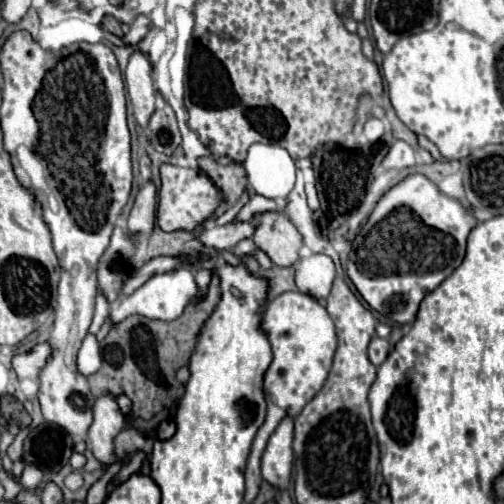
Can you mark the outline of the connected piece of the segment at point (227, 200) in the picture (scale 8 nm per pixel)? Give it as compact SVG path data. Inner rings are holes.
M200 157L198 159L198 169L202 169L212 181L214 185L220 189L220 195L222 195L222 203L220 207L216 209L216 213L206 221L208 225L212 225L212 221L216 217L220 217L226 209L230 209L238 197L244 193L246 189L246 171L240 163L218 163L214 157Z

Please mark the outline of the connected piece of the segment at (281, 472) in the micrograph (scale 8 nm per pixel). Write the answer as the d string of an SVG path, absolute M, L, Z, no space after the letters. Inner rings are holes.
M284 417L276 431L270 435L262 455L262 477L276 489L284 489L292 473L292 439L294 439L294 417Z

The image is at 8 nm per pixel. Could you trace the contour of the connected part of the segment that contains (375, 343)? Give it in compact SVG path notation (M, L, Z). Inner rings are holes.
M372 337L370 345L368 345L368 357L370 361L378 367L380 363L384 363L384 359L388 357L388 351L390 351L390 345L386 339L382 337Z

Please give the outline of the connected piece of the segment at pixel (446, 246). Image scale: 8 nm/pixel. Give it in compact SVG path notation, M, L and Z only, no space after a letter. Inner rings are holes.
M420 173L404 177L398 185L384 193L384 197L374 207L368 221L362 225L360 233L352 243L352 253L348 261L348 277L364 297L364 301L376 309L380 315L392 319L394 323L412 323L418 313L418 305L426 293L434 291L464 259L468 233L478 225L472 209L460 201L444 195L430 179Z

